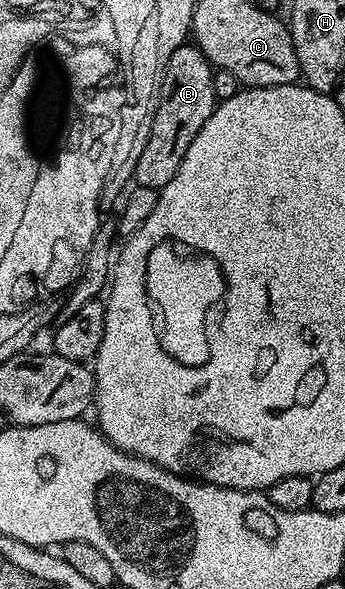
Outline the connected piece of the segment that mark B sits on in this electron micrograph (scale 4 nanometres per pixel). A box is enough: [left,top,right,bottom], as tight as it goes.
[134,45,217,189]

